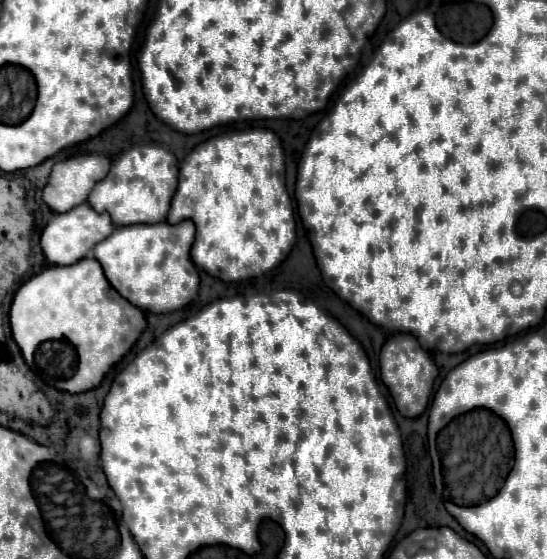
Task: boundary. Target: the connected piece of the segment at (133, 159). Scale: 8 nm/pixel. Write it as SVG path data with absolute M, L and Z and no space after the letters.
M138 145L122 153L114 161L114 169L102 179L94 193L90 193L90 205L98 209L98 213L110 213L114 217L114 225L134 225L134 223L150 223L164 221L170 209L170 199L178 185L178 161L176 157L160 145Z

